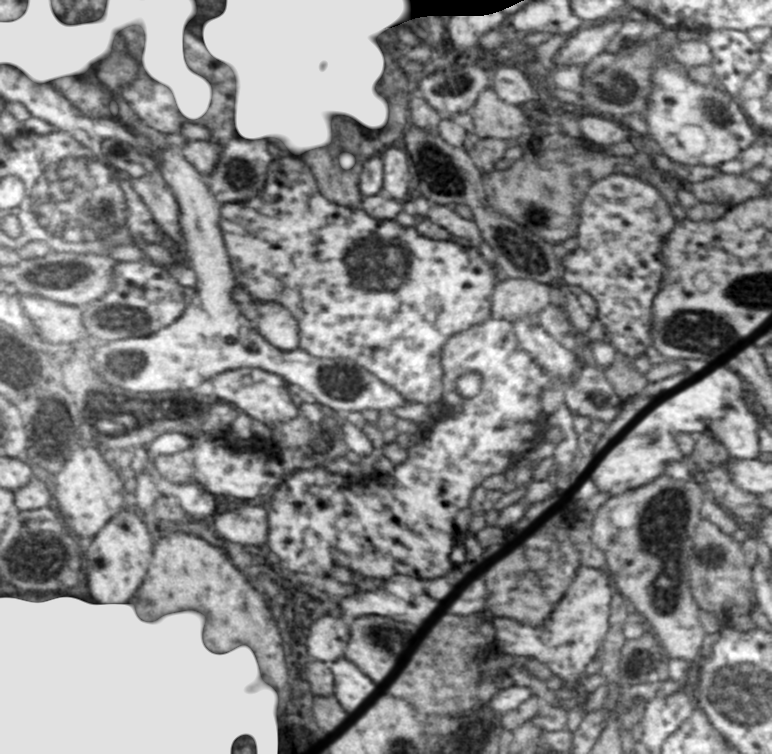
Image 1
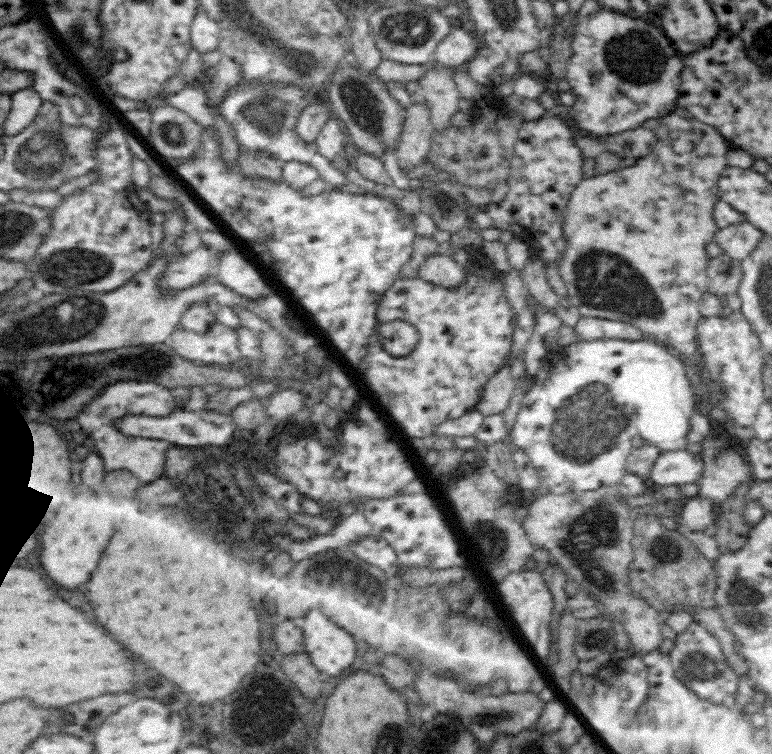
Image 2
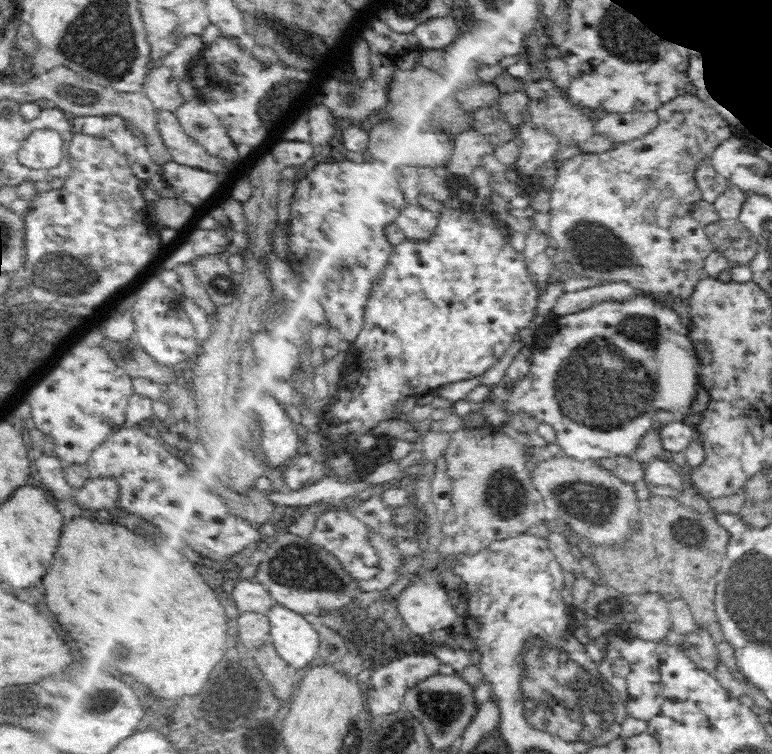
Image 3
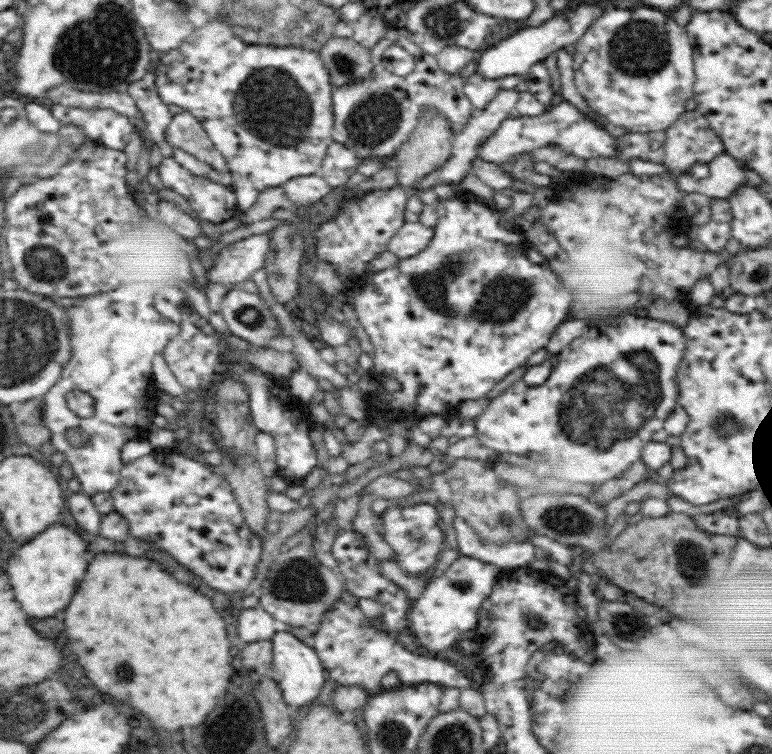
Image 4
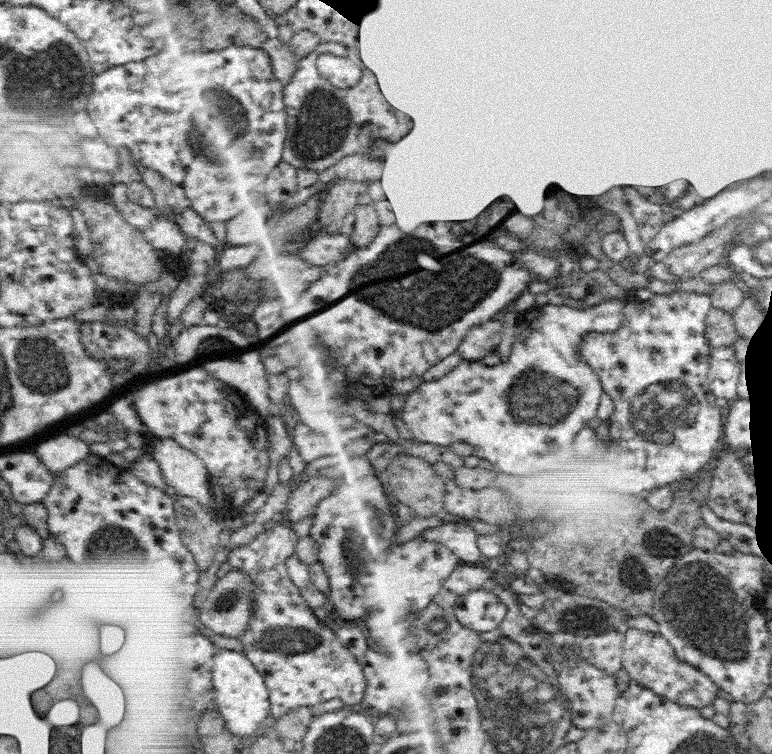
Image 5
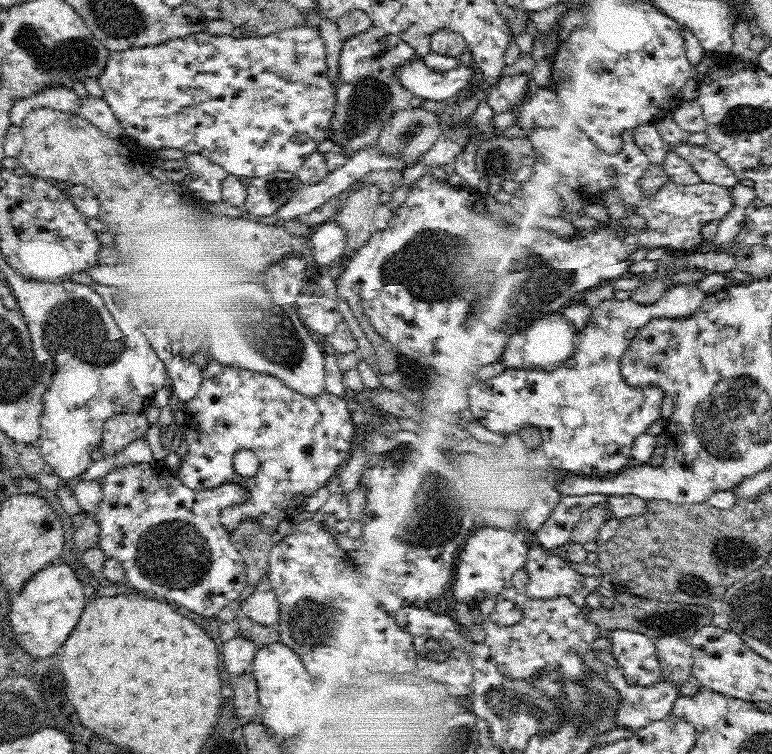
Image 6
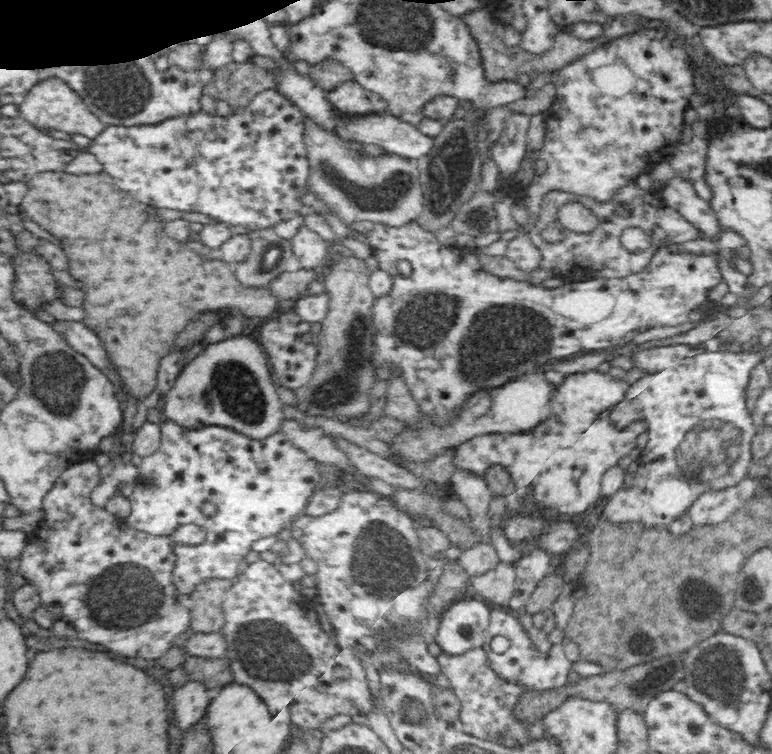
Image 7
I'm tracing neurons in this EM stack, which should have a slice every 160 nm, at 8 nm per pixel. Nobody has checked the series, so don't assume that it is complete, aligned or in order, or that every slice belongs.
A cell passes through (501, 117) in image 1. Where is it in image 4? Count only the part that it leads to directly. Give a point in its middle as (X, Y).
(430, 145)

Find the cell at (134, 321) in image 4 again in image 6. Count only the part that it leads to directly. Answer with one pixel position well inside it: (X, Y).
(104, 363)

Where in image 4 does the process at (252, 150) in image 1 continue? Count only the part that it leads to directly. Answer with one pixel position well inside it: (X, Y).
(184, 130)

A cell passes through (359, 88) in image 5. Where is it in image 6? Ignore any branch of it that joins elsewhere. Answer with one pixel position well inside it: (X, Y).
(369, 92)

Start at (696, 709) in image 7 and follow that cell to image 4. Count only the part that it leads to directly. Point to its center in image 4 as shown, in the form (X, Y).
(727, 683)

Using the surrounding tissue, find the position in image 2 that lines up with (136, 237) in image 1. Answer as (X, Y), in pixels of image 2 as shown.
(104, 188)

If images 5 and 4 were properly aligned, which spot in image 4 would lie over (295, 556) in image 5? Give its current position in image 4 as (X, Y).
(344, 543)

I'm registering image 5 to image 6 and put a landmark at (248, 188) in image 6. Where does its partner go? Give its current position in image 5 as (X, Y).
(220, 222)

